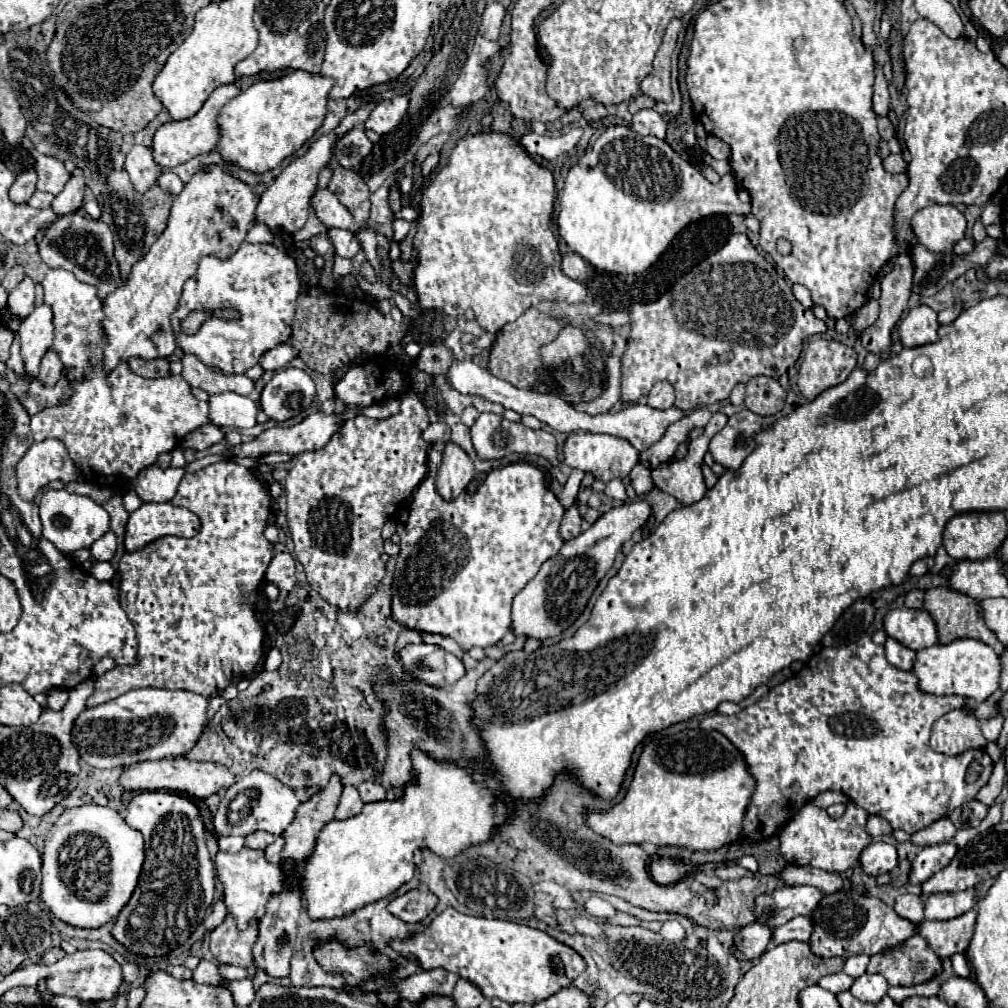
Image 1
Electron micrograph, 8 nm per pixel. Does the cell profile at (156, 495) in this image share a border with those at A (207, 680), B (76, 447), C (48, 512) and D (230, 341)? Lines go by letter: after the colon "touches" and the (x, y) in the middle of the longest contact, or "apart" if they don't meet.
A: touches (177, 487)
B: touches (139, 472)
C: apart
D: apart

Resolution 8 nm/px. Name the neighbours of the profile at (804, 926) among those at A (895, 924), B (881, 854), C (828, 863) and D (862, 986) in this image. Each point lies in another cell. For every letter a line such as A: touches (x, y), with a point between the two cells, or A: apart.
A: touches (812, 927)
B: apart
C: apart
D: apart

